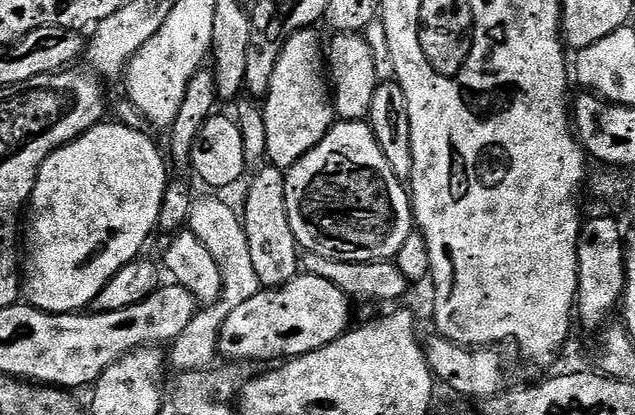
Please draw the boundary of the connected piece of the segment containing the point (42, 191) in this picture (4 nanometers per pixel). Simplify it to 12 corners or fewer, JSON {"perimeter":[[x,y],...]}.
{"perimeter":[[101,122],[38,170],[22,292],[79,313],[137,259],[170,183]]}

